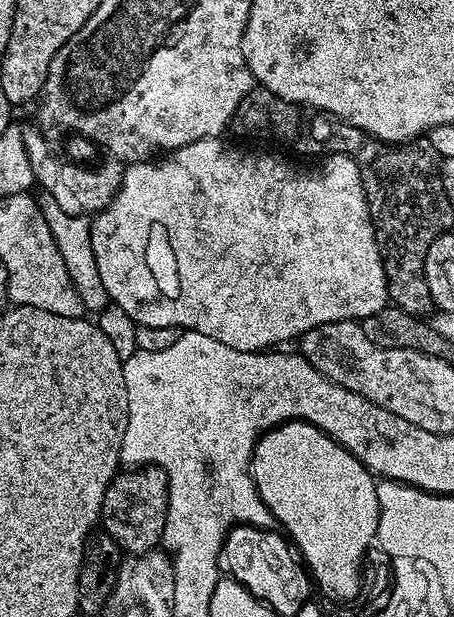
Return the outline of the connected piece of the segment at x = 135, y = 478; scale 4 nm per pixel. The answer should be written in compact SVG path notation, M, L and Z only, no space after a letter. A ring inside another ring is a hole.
M135 466L132 467L130 470L120 471L117 475L113 477L113 479L111 480L111 485L107 487L107 489L105 490L105 494L103 495L103 505L101 506L101 510L99 511L99 515L101 517L102 531L108 532L108 534L110 534L110 536L112 536L113 539L119 543L119 547L120 549L122 549L124 553L138 554L141 552L152 551L152 549L154 549L156 545L158 545L160 541L162 541L163 539L163 521L162 519L160 519L160 517L164 515L165 512L164 501L166 501L166 499L167 499L167 478L166 476L160 474L158 471L155 470L148 471L148 469L143 466Z

